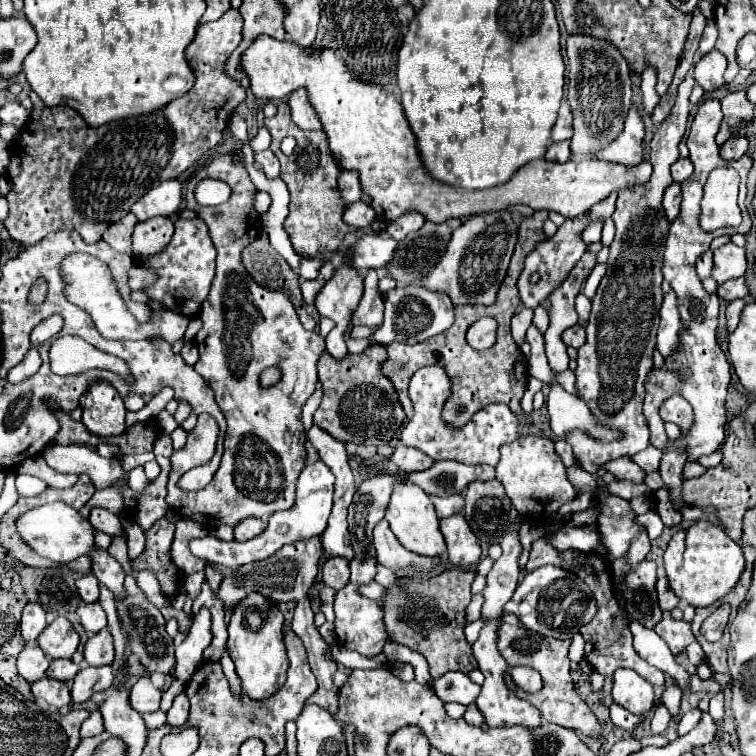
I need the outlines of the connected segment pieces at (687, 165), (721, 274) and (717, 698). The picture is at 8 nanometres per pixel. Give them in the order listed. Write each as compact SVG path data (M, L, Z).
M679 158L671 166L671 176L674 182L682 183L683 180L687 180L689 176L693 174L693 164L689 158Z
M727 242L715 250L713 278L717 280L717 284L723 284L731 278L739 278L745 274L745 270L747 270L747 258L743 246Z
M717 692L717 694L711 698L709 714L713 716L715 722L721 722L721 720L723 720L723 694L721 694L721 692Z

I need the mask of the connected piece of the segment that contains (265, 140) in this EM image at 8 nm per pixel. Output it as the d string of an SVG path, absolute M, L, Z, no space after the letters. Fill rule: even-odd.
M263 126L263 128L259 128L259 132L257 132L257 136L251 140L251 150L257 154L257 152L262 152L270 147L271 144L271 134L269 134L269 130Z

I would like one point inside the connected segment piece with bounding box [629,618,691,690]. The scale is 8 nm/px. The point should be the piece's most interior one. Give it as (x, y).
(648, 645)

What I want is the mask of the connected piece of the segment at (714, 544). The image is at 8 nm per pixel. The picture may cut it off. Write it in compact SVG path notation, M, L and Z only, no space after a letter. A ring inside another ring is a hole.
M707 520L691 524L687 530L673 534L665 550L665 570L671 590L687 600L691 606L711 606L723 598L739 580L745 566L743 552L737 542L733 542L725 530Z

